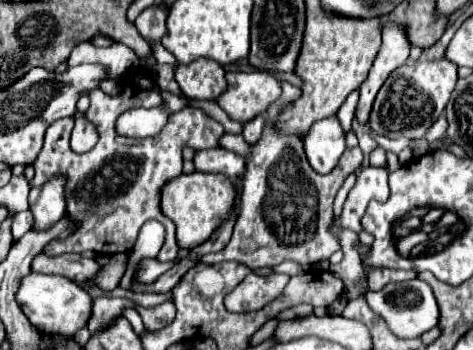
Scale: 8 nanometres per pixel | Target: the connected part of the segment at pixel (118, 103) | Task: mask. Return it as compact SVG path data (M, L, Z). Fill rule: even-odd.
M135 73L125 81L123 91L117 97L105 95L101 89L89 93L91 107L85 111L85 119L93 123L99 131L99 143L83 155L77 155L69 147L69 135L73 129L73 119L55 121L47 135L39 157L33 163L35 177L29 181L31 187L39 187L53 179L55 175L65 177L65 201L67 217L75 223L75 233L65 239L53 239L45 245L47 255L61 253L129 253L135 247L139 229L145 221L157 219L165 227L165 243L157 255L157 261L173 261L177 257L175 225L159 209L159 189L169 179L181 175L181 149L185 145L197 149L217 147L217 139L223 135L223 125L205 115L201 109L186 106L181 113L173 113L167 127L147 139L129 139L115 133L115 119L133 107L157 107L161 105L161 95L151 77Z

